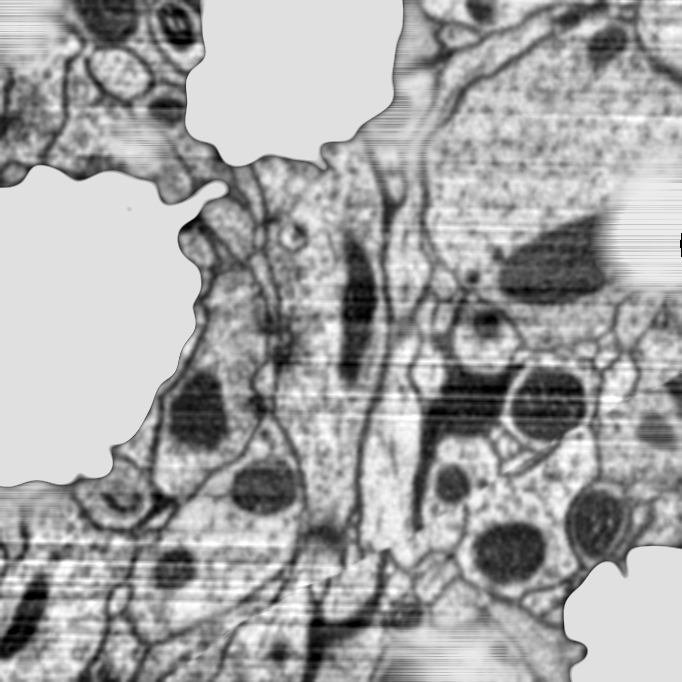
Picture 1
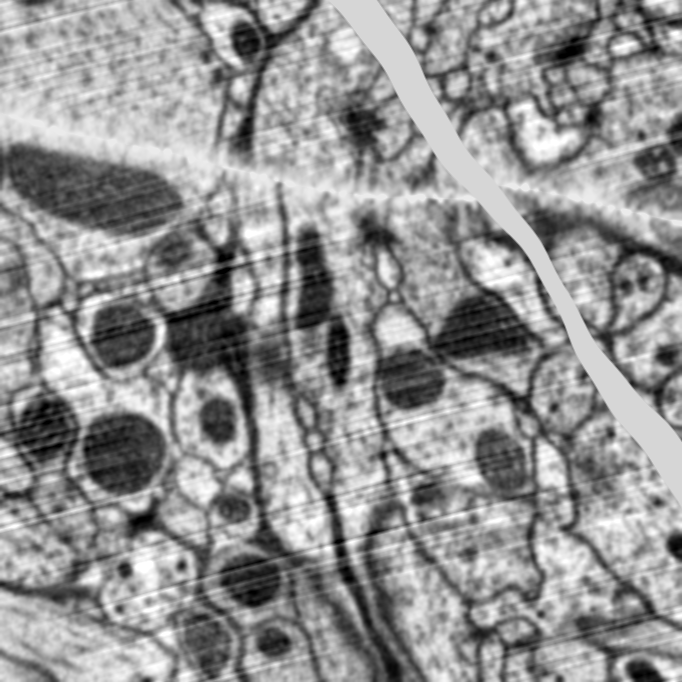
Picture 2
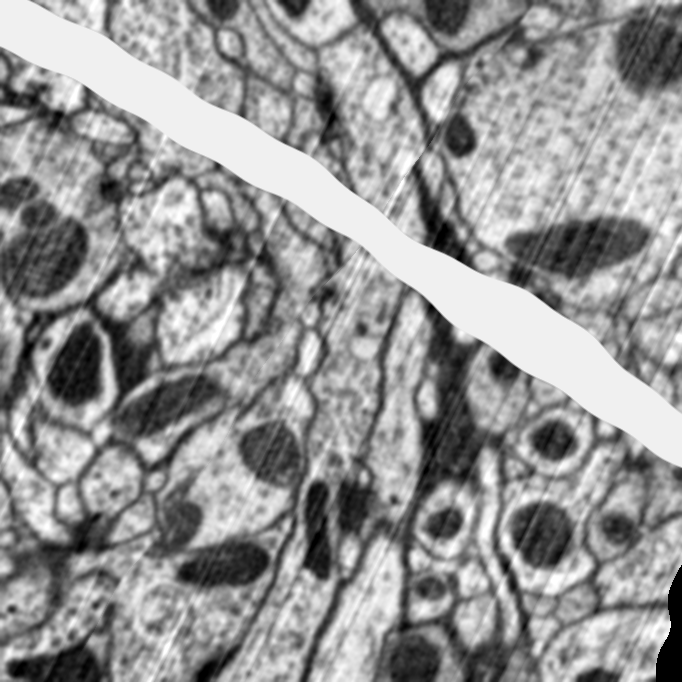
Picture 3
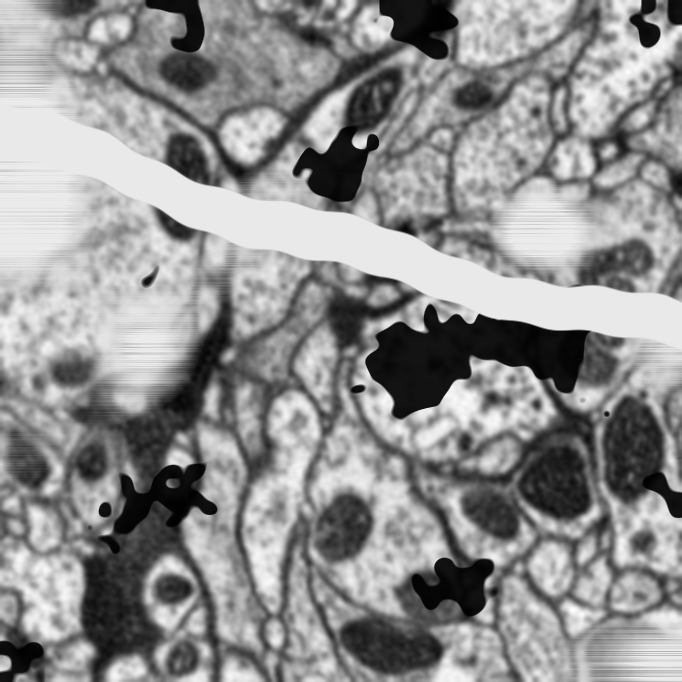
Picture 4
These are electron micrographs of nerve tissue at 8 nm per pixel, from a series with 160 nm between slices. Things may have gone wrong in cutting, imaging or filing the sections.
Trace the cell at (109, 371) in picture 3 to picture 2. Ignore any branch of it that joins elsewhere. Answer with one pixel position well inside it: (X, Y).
(640, 284)

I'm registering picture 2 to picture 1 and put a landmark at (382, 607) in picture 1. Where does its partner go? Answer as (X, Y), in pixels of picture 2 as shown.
(255, 497)

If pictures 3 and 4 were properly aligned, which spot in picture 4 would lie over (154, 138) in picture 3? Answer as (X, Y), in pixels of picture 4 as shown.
(491, 191)

